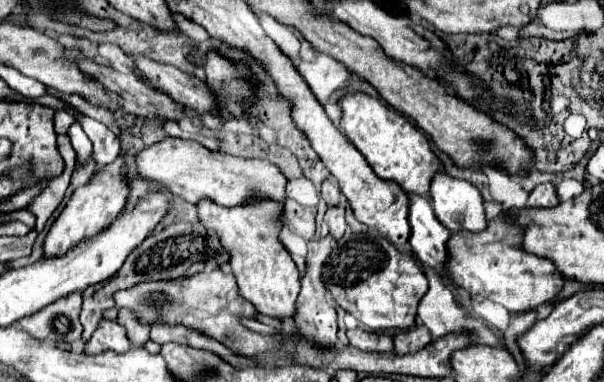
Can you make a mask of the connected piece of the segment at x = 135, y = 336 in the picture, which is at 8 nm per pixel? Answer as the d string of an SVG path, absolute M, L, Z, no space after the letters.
M118 309L118 321L122 321L122 325L126 327L128 339L132 341L132 345L144 347L144 343L148 341L150 325L142 325L138 317L134 317L134 313L130 313L128 309Z

